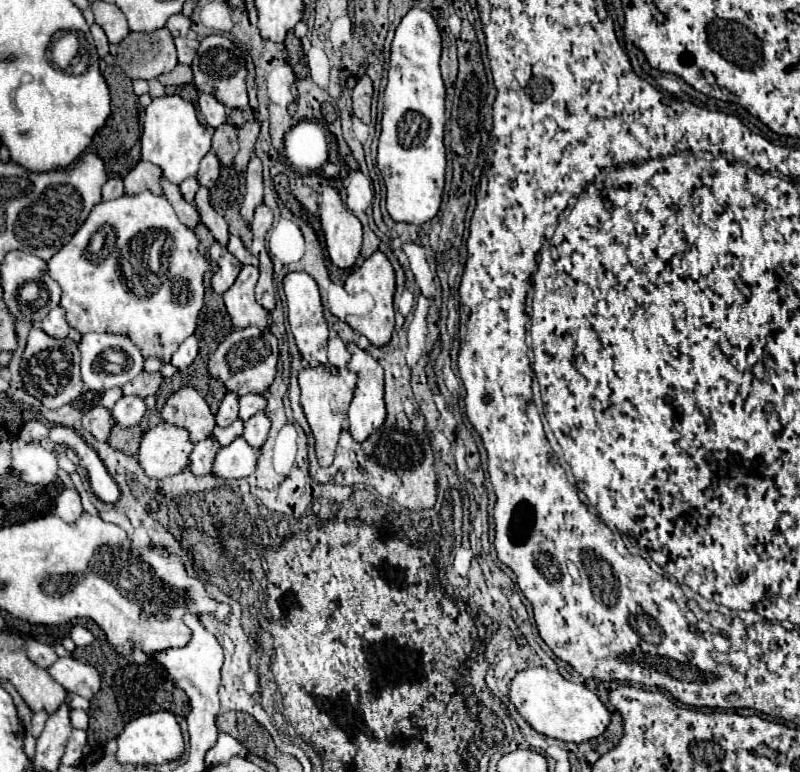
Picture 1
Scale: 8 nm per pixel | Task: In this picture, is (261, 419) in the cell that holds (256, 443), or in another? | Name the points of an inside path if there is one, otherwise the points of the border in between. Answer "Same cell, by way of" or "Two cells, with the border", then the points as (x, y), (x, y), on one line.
Same cell, by way of (262, 431)

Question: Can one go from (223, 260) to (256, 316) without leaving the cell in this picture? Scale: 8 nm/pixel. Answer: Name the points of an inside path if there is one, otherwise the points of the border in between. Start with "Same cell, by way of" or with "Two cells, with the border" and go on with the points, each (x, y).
Two cells, with the border (222, 296), (231, 288), (231, 285), (235, 283), (235, 279), (239, 276), (242, 266)

